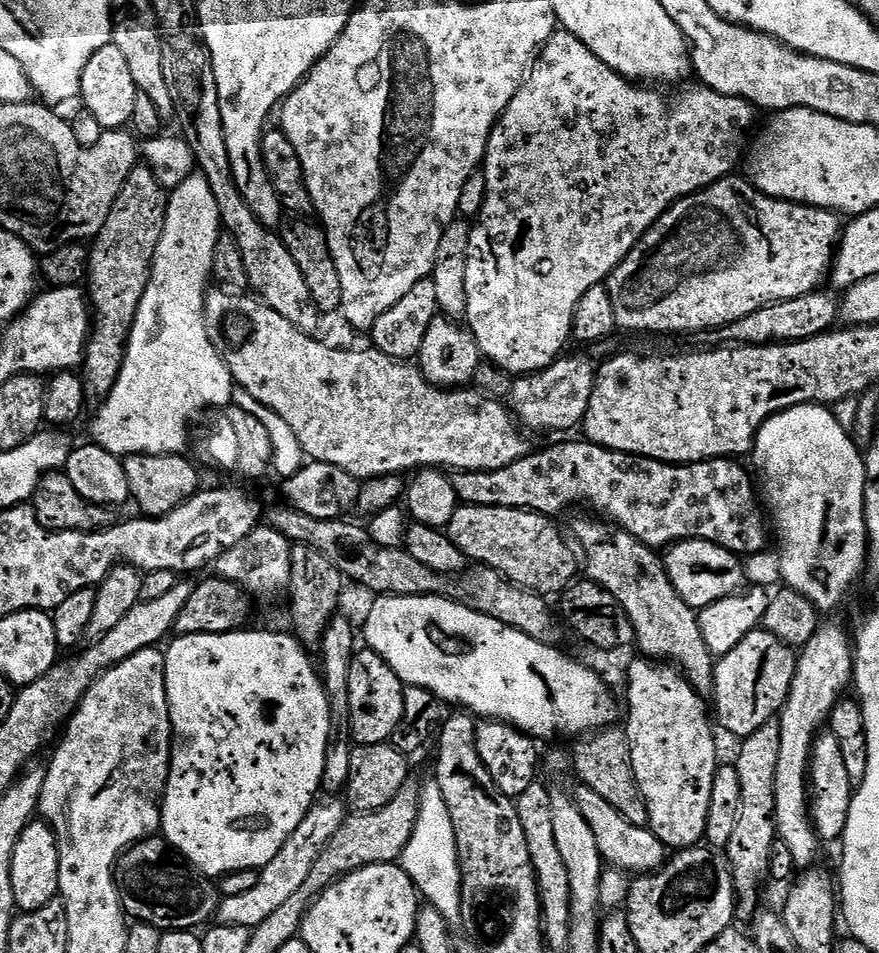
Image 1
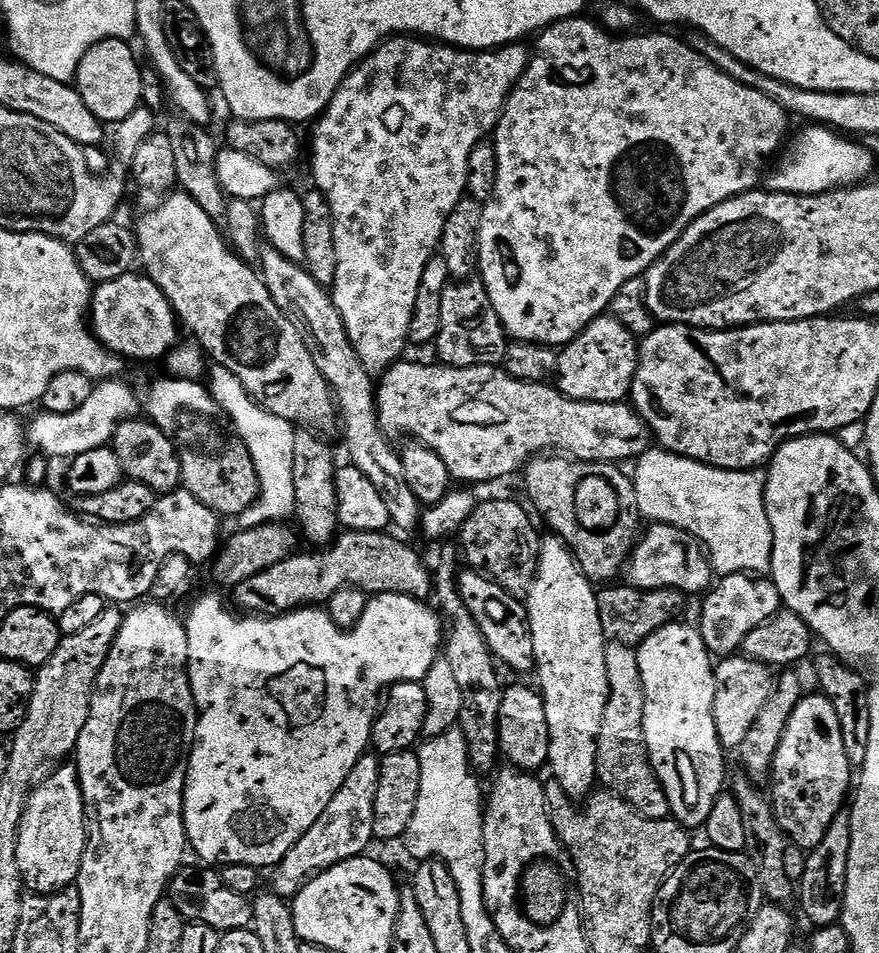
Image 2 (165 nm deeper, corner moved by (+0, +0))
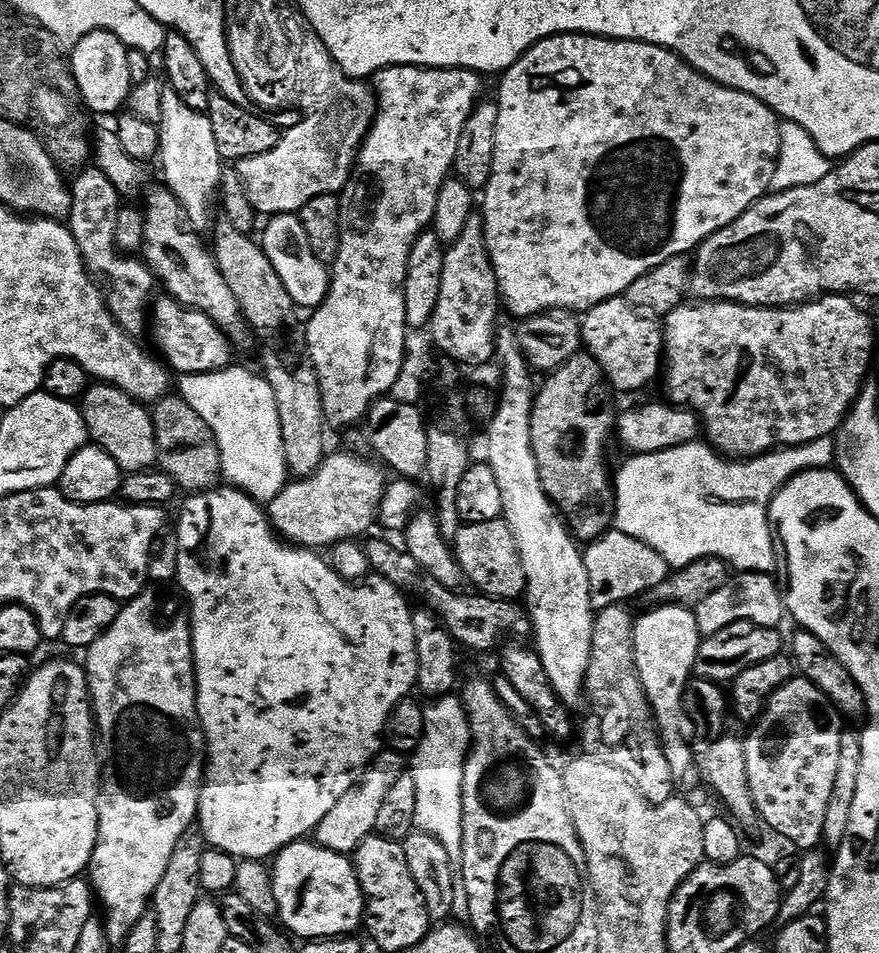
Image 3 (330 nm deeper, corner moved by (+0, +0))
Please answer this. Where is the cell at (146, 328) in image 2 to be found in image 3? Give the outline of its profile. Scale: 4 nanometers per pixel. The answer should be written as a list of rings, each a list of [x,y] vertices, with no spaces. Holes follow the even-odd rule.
[[[157,299],[150,308],[150,332],[152,328],[152,340],[156,343],[157,350],[164,355],[163,363],[180,376],[225,371],[231,365],[228,363],[231,362],[234,351],[228,335],[206,314],[185,308],[177,300],[163,299]]]

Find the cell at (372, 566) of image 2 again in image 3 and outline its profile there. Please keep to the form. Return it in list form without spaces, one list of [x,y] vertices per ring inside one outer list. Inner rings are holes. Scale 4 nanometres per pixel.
[[[369,539],[366,544],[366,551],[369,558],[369,566],[371,571],[377,577],[386,582],[390,582],[404,594],[410,592],[420,592],[424,588],[424,600],[428,611],[436,613],[440,617],[440,621],[444,624],[444,629],[455,638],[457,645],[469,648],[472,652],[488,652],[491,648],[499,649],[501,647],[500,639],[503,636],[512,636],[508,638],[524,638],[520,636],[528,636],[530,632],[530,621],[525,605],[514,600],[497,600],[493,597],[483,594],[471,594],[472,596],[459,596],[459,591],[447,588],[441,584],[426,583],[424,571],[418,566],[418,562],[414,562],[414,558],[410,558],[410,554],[404,551],[403,547],[391,544],[388,540],[372,540]]]

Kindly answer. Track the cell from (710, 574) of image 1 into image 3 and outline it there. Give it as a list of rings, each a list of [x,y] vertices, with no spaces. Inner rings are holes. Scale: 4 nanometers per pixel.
[[[609,530],[598,540],[593,540],[583,549],[586,578],[590,578],[590,602],[593,609],[623,605],[624,600],[643,597],[654,586],[658,586],[670,574],[667,562],[646,542],[630,534]]]

